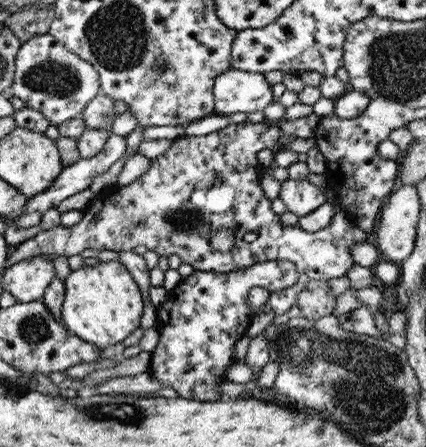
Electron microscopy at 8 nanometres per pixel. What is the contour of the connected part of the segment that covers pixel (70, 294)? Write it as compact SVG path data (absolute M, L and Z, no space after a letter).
M98 262L94 266L82 266L72 270L63 281L64 295L61 305L61 323L72 335L91 343L99 349L108 345L121 342L139 326L138 319L142 315L142 307L145 295L139 292L137 283L134 283L129 271L118 262Z

